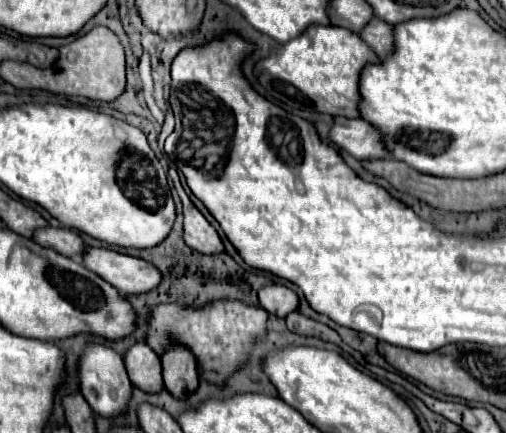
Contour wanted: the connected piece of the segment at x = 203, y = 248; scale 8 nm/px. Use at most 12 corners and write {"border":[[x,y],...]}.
{"border":[[175,169],[183,203],[183,239],[199,253],[221,253],[217,231],[191,203]]}

